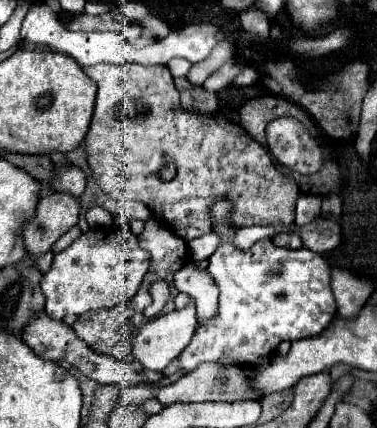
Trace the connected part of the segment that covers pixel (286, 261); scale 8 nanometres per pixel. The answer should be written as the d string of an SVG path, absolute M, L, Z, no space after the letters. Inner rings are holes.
M219 199L211 205L211 217L213 217L213 231L221 235L221 247L209 257L207 271L217 281L221 295L219 295L219 313L211 321L199 323L199 329L195 331L195 337L185 347L185 351L179 355L179 363L183 369L193 371L203 361L219 361L221 357L229 357L241 367L251 367L255 361L263 355L269 355L277 349L281 341L297 341L301 337L317 335L325 329L325 325L331 323L331 319L337 313L337 305L333 305L333 291L331 291L331 265L323 259L323 255L313 253L311 249L283 249L275 247L271 239L255 241L249 249L237 249L233 245L235 225L231 221L231 201Z

